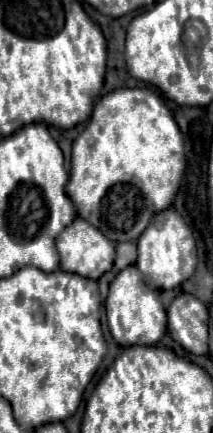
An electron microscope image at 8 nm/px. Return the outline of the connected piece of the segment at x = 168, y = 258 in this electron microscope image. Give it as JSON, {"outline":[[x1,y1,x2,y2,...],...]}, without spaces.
{"outline":[[167,208,163,212,159,212,151,220,149,228,139,236,137,268,143,272,143,276,147,278,147,282,153,288,173,290,173,288,181,286,181,282,191,278,191,274,195,272,195,264,197,264,197,260,195,260,195,240,193,240,193,234,191,234,189,226,181,218,181,214,177,214,173,208]]}

